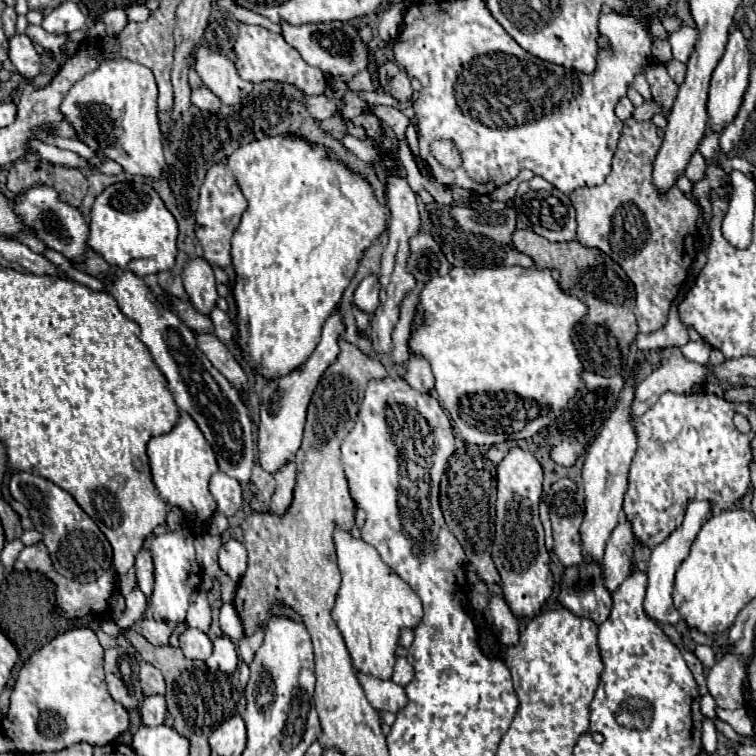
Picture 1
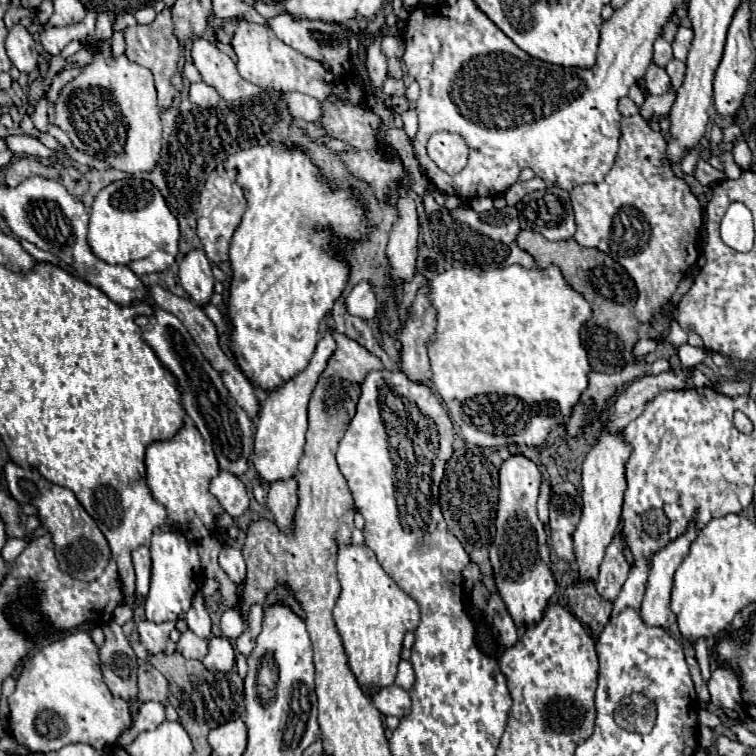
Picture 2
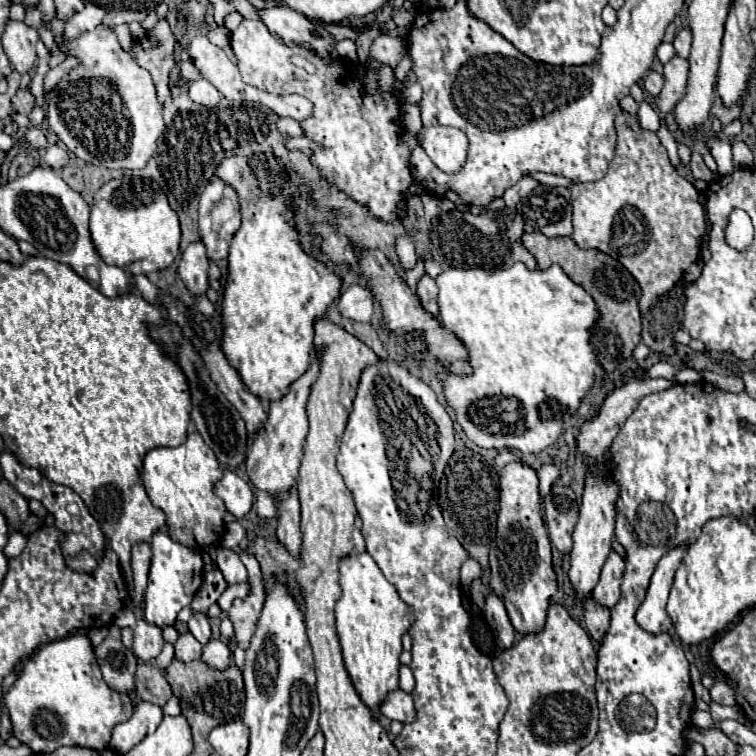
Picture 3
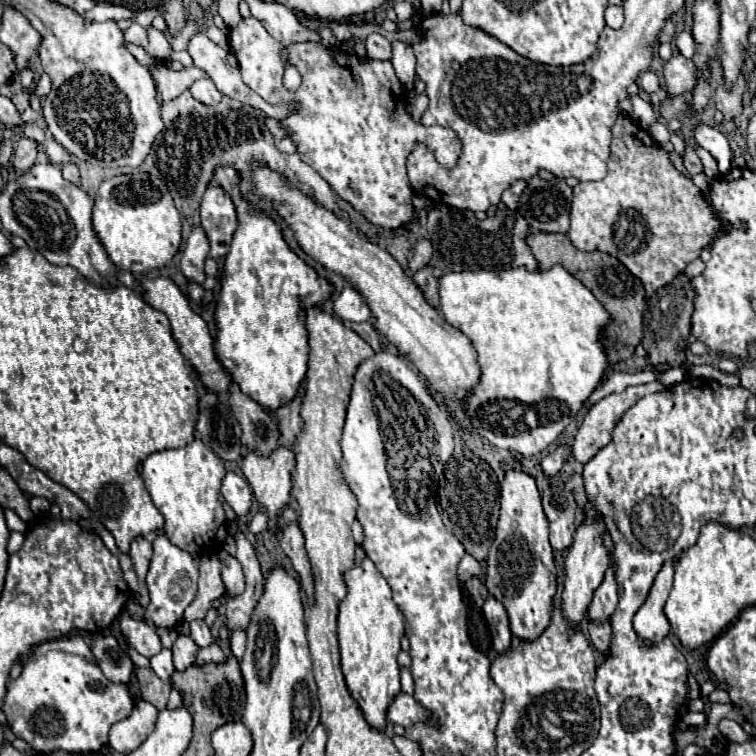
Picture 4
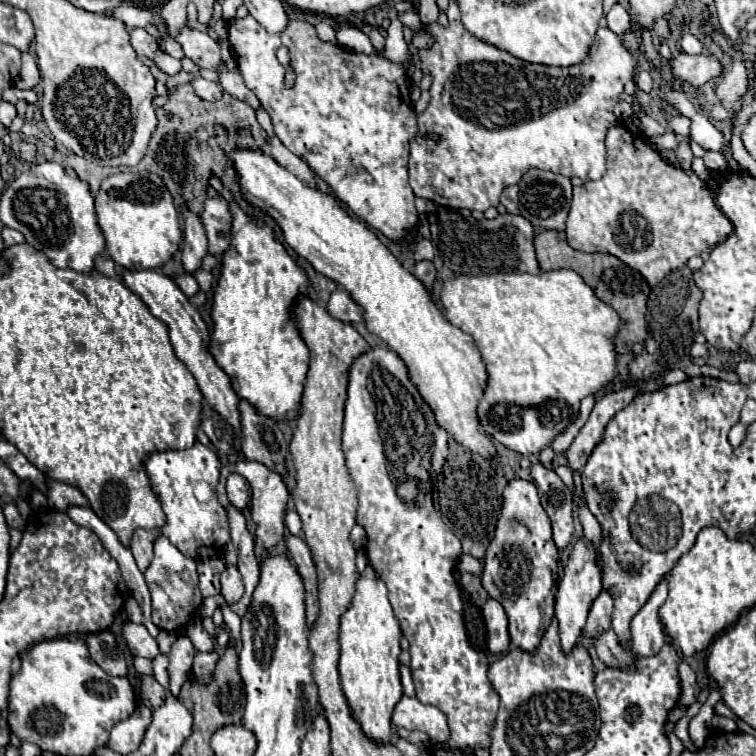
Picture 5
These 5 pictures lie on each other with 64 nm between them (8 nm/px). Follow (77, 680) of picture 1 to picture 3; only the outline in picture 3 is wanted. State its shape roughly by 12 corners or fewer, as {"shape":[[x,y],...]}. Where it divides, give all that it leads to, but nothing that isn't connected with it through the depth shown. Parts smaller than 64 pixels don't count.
{"shape":[[72,634],[36,650],[4,698],[42,754],[104,750],[132,716]]}

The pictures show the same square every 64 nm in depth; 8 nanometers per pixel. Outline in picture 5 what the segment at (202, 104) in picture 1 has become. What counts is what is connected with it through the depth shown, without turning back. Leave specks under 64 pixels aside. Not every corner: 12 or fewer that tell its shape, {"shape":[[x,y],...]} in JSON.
{"shape":[[204,78],[192,80],[196,96],[216,102],[222,88]]}

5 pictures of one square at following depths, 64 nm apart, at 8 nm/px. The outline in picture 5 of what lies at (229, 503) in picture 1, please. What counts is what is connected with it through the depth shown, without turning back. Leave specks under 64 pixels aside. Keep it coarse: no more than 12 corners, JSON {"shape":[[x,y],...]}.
{"shape":[[240,474],[226,480],[228,500],[244,510],[250,502],[250,484]]}

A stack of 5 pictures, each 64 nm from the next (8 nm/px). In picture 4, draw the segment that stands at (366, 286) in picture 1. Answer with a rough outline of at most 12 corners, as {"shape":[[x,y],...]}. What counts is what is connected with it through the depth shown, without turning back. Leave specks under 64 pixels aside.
{"shape":[[350,284],[334,300],[342,320],[370,318],[364,296]]}

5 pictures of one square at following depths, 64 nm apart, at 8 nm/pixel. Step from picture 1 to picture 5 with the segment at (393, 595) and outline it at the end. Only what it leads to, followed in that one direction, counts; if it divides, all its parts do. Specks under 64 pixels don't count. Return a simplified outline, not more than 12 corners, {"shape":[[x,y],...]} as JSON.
{"shape":[[366,566],[340,618],[340,682],[368,738],[390,740],[400,622]]}

